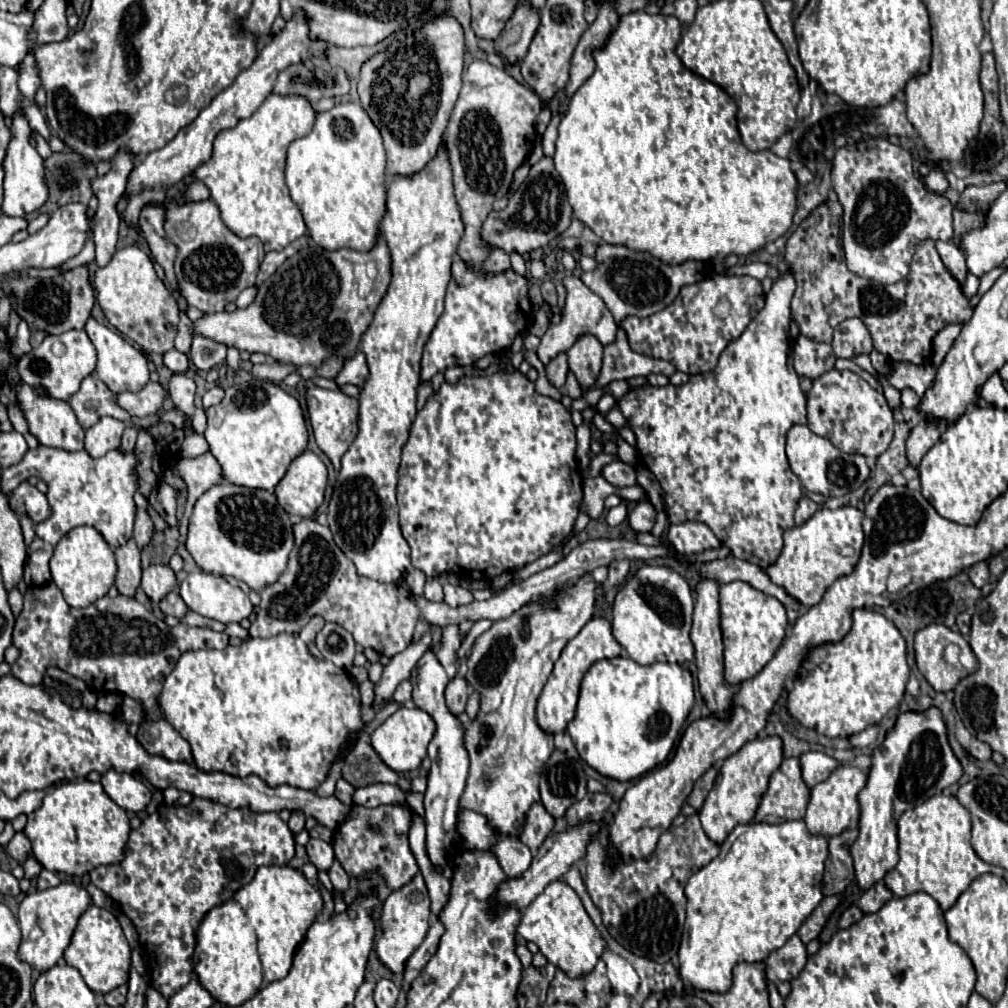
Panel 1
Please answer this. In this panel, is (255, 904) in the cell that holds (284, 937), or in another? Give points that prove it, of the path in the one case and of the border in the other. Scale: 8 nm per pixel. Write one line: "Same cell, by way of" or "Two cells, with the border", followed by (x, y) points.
Same cell, by way of (279, 931)

